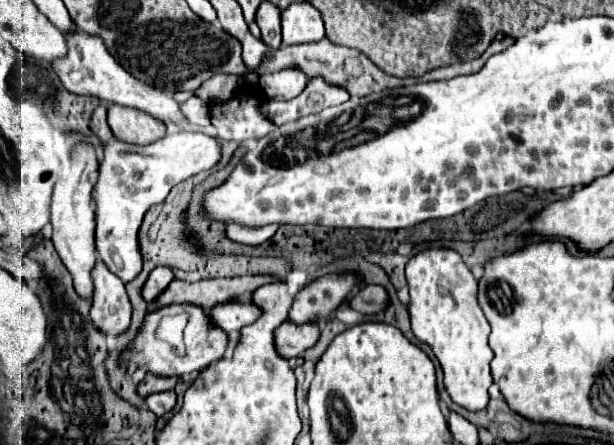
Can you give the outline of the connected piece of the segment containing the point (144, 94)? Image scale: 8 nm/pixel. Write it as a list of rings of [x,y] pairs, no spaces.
[[[71,30],[63,32],[65,44],[69,44],[69,52],[65,54],[65,60],[57,60],[57,64],[51,64],[63,86],[73,92],[73,94],[87,94],[87,96],[97,96],[101,100],[109,100],[113,104],[129,106],[129,108],[139,108],[145,110],[147,114],[163,120],[163,122],[177,122],[181,118],[179,114],[179,104],[165,92],[133,78],[121,64],[113,60],[113,56],[107,52],[103,40],[99,36],[81,32],[81,30]]]

